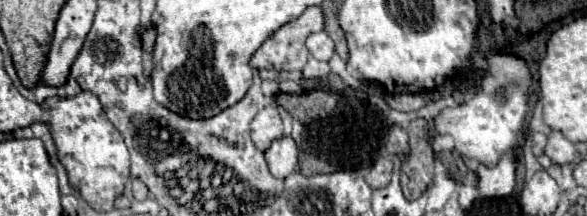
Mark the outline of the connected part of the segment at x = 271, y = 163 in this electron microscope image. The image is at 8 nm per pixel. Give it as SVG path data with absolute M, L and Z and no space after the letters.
M280 137L270 145L270 149L264 155L270 173L278 179L288 177L298 167L298 147L292 141L292 137Z

